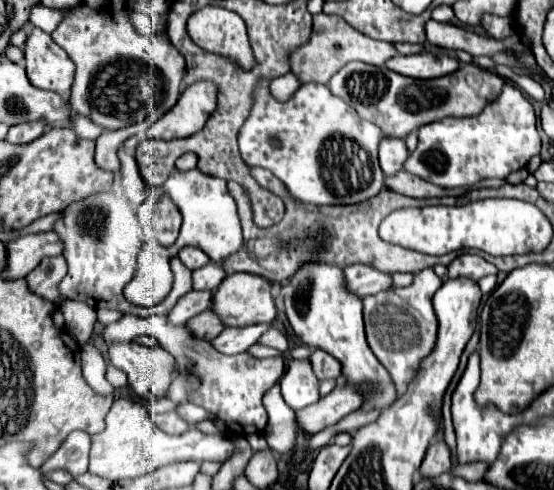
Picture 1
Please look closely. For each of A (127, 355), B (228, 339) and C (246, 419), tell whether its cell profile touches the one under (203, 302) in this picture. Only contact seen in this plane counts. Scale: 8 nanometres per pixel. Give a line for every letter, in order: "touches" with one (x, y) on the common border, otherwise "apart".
A: apart
B: apart
C: touches (174, 323)

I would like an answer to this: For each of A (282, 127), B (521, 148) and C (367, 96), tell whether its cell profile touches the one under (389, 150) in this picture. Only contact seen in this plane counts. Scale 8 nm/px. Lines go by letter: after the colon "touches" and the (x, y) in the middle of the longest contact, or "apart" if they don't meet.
A: touches (377, 156)
B: touches (405, 161)
C: touches (394, 135)

